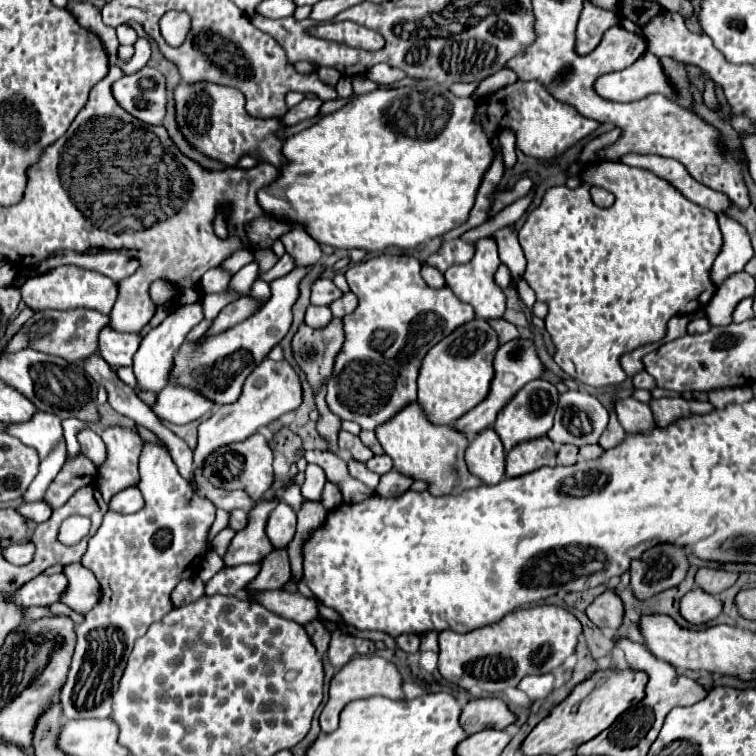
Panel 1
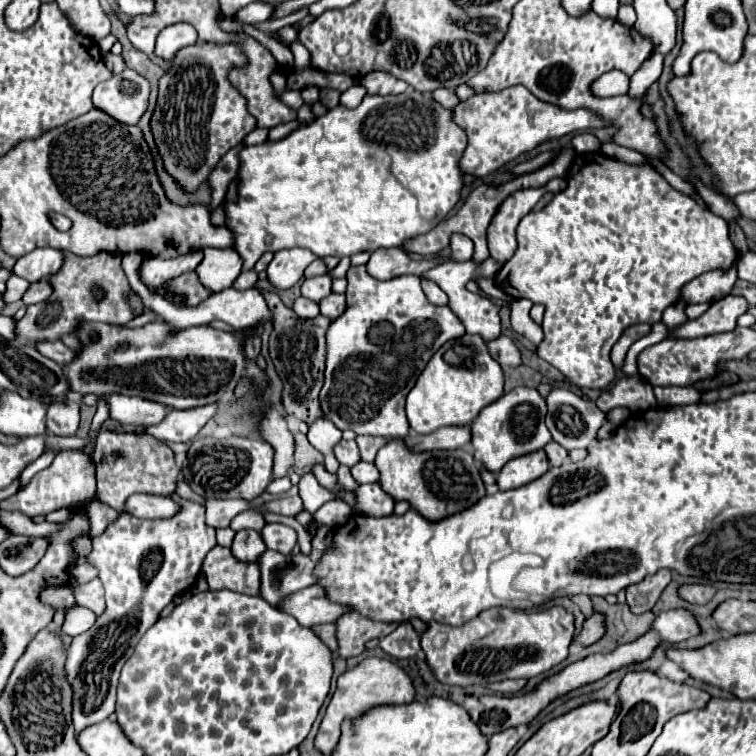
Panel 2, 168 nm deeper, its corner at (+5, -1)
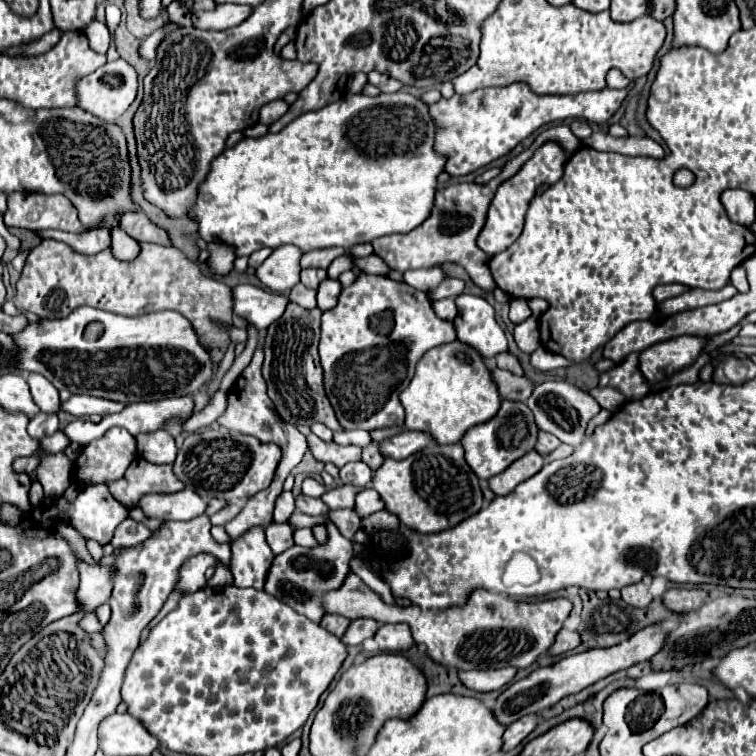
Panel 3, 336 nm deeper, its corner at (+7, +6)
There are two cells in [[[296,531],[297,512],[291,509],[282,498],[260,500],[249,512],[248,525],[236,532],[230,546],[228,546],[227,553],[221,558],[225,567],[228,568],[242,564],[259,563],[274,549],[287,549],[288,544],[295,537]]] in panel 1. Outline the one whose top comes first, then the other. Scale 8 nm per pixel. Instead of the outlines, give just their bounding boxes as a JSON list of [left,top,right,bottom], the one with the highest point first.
[[221,498,278,567],[266,498,297,549]]

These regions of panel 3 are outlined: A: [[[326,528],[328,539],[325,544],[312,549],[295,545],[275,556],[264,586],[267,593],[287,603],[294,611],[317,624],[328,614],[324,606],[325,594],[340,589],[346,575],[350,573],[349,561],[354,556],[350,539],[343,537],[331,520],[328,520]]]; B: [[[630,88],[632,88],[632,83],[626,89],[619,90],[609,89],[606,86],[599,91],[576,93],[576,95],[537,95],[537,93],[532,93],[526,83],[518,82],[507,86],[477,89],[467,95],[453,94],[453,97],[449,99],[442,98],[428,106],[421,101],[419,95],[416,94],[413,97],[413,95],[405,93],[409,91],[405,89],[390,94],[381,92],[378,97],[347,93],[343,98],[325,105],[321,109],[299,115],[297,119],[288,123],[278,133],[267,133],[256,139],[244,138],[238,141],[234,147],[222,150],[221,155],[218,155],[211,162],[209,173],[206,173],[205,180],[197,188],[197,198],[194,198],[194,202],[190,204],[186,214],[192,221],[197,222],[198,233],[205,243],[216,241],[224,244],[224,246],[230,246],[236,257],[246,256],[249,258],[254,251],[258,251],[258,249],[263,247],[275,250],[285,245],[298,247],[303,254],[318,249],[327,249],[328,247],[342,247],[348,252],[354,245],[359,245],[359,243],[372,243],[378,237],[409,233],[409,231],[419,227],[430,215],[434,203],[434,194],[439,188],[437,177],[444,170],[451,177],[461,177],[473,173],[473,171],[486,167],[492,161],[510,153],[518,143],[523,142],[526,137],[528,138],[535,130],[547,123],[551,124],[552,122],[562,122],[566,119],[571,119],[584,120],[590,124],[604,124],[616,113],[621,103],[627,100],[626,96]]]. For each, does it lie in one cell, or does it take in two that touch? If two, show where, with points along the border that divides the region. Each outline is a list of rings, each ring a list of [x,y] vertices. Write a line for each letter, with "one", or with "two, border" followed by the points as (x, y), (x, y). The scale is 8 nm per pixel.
A: one
B: two, border (428, 106), (428, 115), (435, 128), (432, 148), (444, 158), (444, 169)

